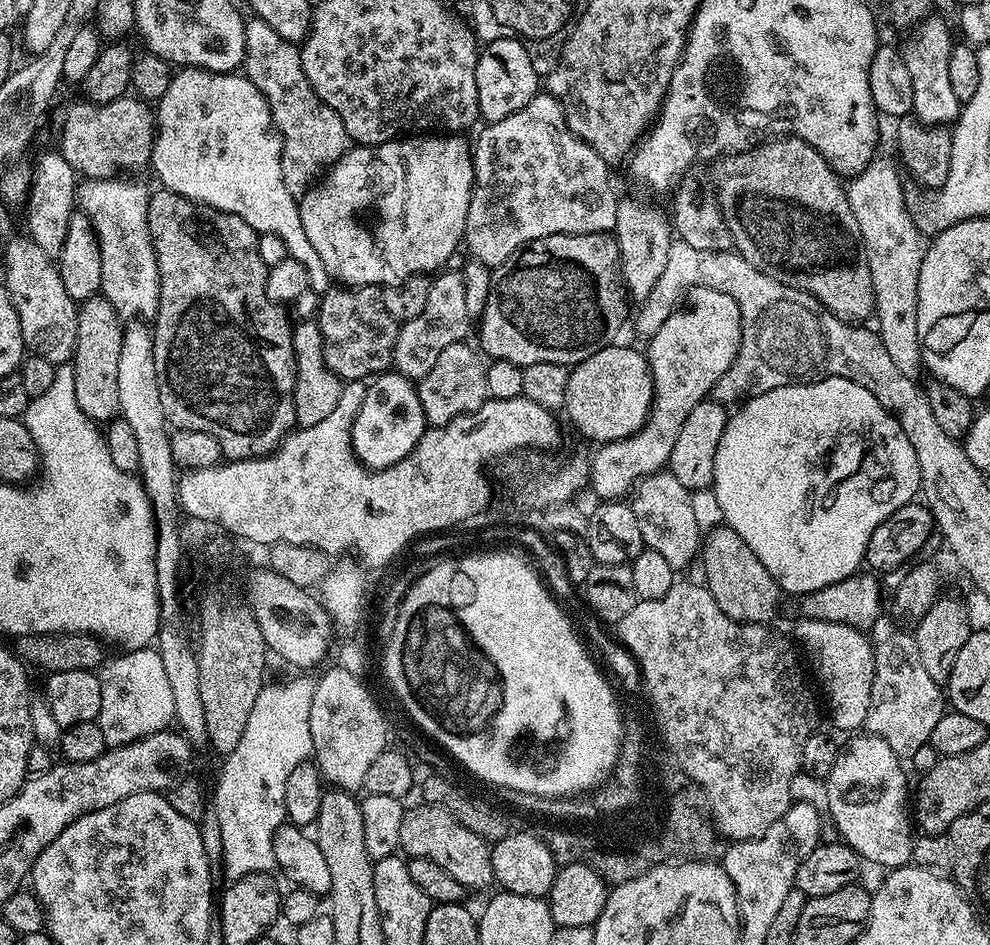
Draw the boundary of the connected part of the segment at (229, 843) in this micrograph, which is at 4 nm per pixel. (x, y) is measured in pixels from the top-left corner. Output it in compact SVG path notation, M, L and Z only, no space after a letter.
M300 674L297 680L288 680L285 684L265 683L264 689L254 701L254 710L250 710L250 719L238 746L223 757L224 769L220 772L220 781L214 788L214 815L221 826L222 852L220 860L228 878L250 876L253 872L271 873L276 868L274 858L274 833L285 823L284 795L286 778L298 762L309 759L312 750L310 734L310 702L314 687L311 675Z

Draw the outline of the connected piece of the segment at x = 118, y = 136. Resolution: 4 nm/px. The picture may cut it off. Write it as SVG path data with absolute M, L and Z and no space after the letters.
M125 94L106 104L81 101L68 103L56 114L60 124L57 149L77 175L85 179L111 179L121 167L138 170L143 164L145 167L151 163L155 115L145 101L132 94Z

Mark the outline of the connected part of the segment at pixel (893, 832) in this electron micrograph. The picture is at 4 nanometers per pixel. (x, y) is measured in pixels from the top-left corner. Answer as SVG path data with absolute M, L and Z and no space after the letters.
M864 732L858 735L855 735L848 744L845 743L845 746L840 751L840 756L838 762L834 764L834 770L829 774L826 781L826 787L828 790L828 799L826 801L826 808L829 808L830 814L840 832L839 837L851 848L853 851L857 852L863 861L868 861L872 864L878 866L884 866L886 870L891 870L894 868L905 867L911 860L913 854L913 846L915 844L916 830L914 827L914 820L912 817L912 812L910 809L910 784L908 788L908 780L904 772L903 766L900 764L901 757L899 753L895 752L893 748L882 739L880 736L875 736L872 733Z

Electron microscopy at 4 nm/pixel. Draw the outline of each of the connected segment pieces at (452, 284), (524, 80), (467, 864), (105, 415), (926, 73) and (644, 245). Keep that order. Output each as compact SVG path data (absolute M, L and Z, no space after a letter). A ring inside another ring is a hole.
M444 270L432 280L426 307L418 318L410 318L399 325L396 345L393 346L392 364L407 380L418 382L434 366L438 354L456 340L467 337L470 317L466 310L466 286L459 271ZM440 276L440 277L439 277Z
M504 34L497 40L479 49L476 58L476 81L478 82L478 106L480 120L484 124L502 122L502 118L510 118L530 98L534 98L541 87L542 80L536 77L536 64L528 53L529 45L523 39L512 34ZM528 47L528 48L527 48ZM540 84L540 85L539 85Z
M421 803L420 808L409 807L402 818L402 838L400 848L409 857L425 856L430 862L438 862L450 878L458 878L466 890L484 888L493 883L492 849L489 841L483 840L474 830L466 830L454 814L436 804Z
M97 294L79 305L76 349L70 361L74 370L76 408L97 422L108 422L119 413L118 358L121 357L125 325L103 294Z
M938 16L923 20L918 24L914 34L914 38L902 50L912 81L913 115L919 117L924 124L949 125L959 117L962 107L950 85L949 60L954 38L951 38L947 26L938 19Z
M621 199L616 206L614 235L620 251L620 272L624 275L624 287L633 301L650 298L650 292L658 282L662 270L666 270L668 255L674 243L673 225L667 215L647 212L636 200Z

